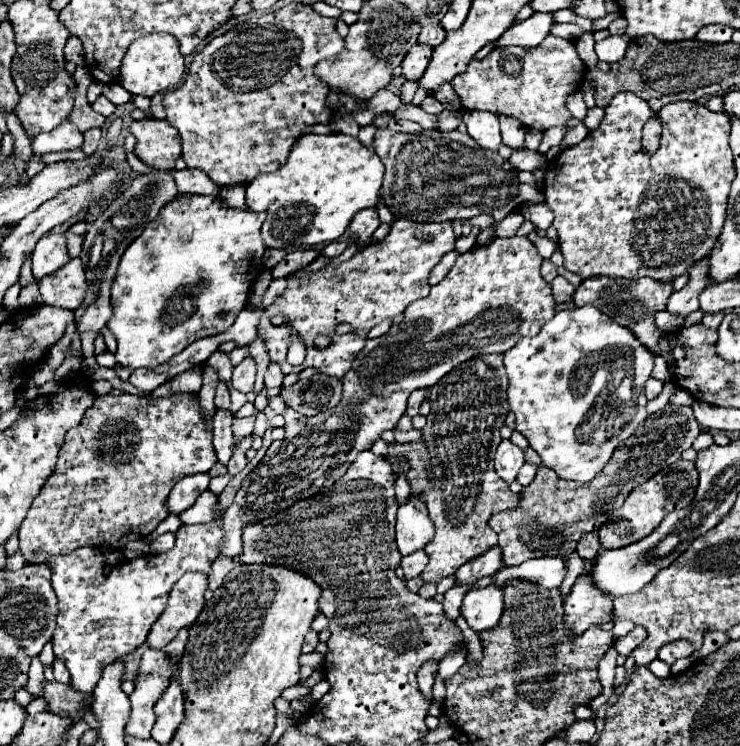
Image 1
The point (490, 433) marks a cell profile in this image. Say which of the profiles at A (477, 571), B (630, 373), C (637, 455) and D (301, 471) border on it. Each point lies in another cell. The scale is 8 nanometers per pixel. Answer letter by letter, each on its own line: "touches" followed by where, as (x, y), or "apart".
A: touches (474, 557)
B: touches (507, 381)
C: touches (500, 511)
D: touches (456, 366)

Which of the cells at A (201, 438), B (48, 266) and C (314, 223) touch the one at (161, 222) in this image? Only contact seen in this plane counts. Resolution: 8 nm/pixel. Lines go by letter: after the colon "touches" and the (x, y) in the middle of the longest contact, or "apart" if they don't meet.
A: apart
B: apart
C: touches (262, 224)

